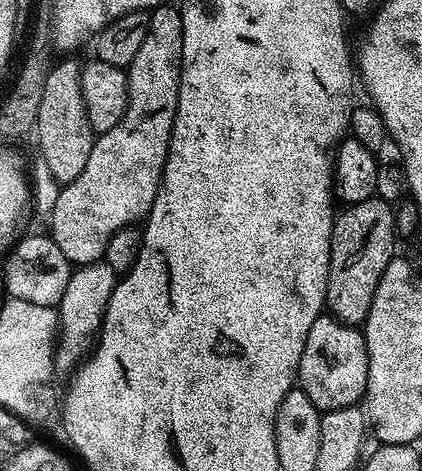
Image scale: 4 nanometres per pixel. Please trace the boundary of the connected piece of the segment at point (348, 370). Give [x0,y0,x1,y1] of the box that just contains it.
[298,313,368,413]

